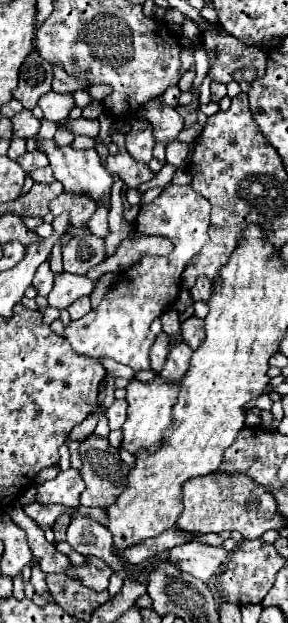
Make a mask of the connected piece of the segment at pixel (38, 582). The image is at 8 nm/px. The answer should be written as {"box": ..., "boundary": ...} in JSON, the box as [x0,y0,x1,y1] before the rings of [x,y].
{"box":[31,561,55,603],"boundary":[[[33,561],[31,563],[31,585],[35,587],[35,593],[39,595],[39,597],[43,597],[43,599],[47,599],[49,603],[55,603],[55,599],[49,595],[49,589],[45,587],[45,573],[41,571],[41,567],[39,567],[39,563],[37,561]]]}

